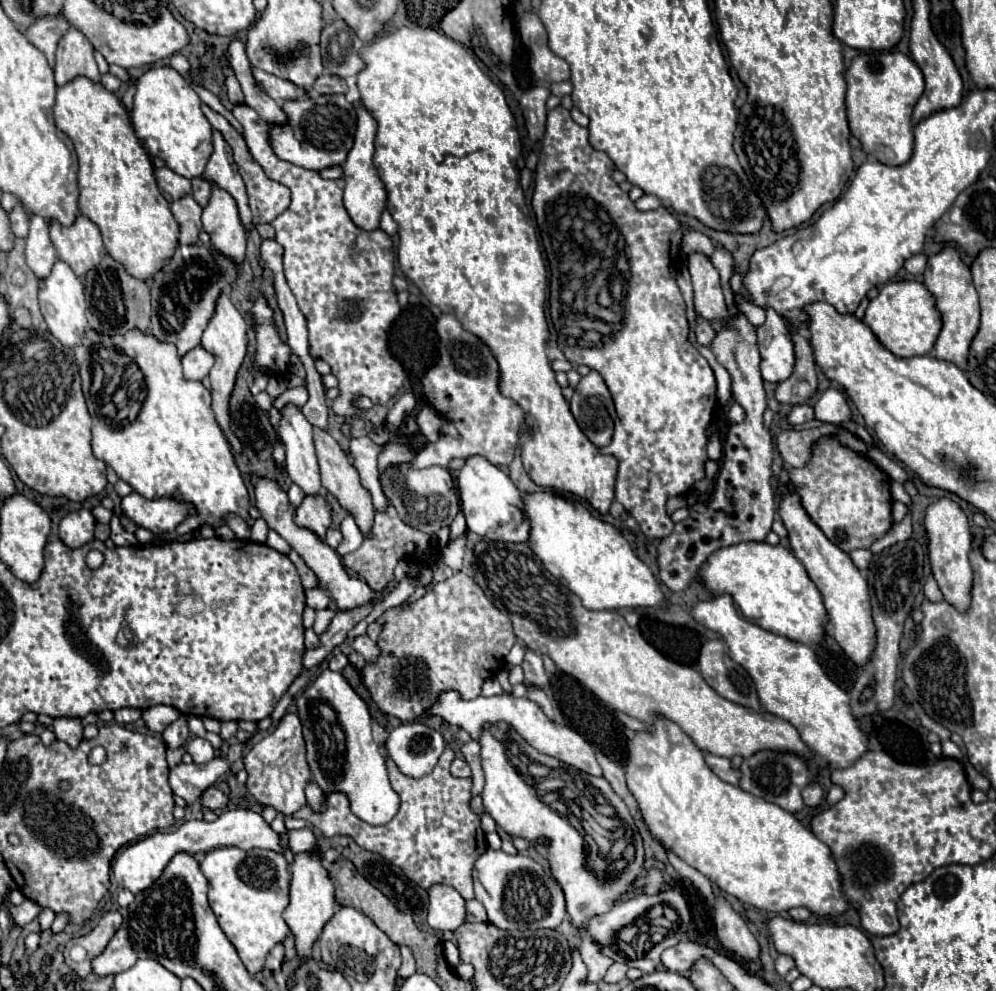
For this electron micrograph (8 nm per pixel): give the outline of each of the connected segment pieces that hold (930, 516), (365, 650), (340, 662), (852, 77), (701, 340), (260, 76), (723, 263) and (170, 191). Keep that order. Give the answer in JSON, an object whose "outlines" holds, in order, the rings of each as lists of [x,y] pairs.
{"outlines":[[[[939,499],[929,505],[925,515],[925,529],[929,533],[929,561],[933,575],[943,591],[945,601],[955,605],[957,609],[967,609],[973,571],[969,565],[969,549],[971,549],[971,531],[969,521],[963,509],[951,499]]],[[[367,635],[355,637],[353,649],[355,649],[357,653],[361,653],[361,655],[365,657],[365,661],[375,661],[375,657],[379,655],[379,649],[375,649],[375,643],[373,643]]],[[[337,651],[337,653],[333,653],[333,655],[329,657],[327,667],[329,667],[331,671],[341,671],[347,663],[349,663],[349,661],[347,661],[347,655],[343,655],[341,651]]],[[[899,51],[893,53],[879,53],[879,55],[857,55],[847,71],[847,117],[851,133],[861,141],[861,147],[867,155],[877,159],[883,165],[903,165],[913,155],[913,125],[911,113],[917,99],[923,93],[923,73],[915,65],[915,61]]],[[[697,315],[697,329],[695,329],[695,333],[697,333],[697,343],[699,343],[699,345],[711,347],[713,337],[715,337],[715,331],[713,331],[711,325],[709,325],[707,321],[703,321],[699,315]]],[[[253,69],[253,77],[261,87],[261,91],[265,91],[275,101],[289,101],[289,99],[303,97],[303,93],[299,93],[299,89],[295,89],[295,85],[291,85],[291,81],[287,79],[263,73],[261,69]]],[[[715,249],[712,254],[711,261],[719,271],[719,275],[721,275],[721,287],[723,287],[723,295],[725,295],[725,301],[727,301],[727,305],[729,305],[729,309],[733,311],[733,315],[737,317],[739,315],[739,311],[733,307],[733,291],[731,291],[731,285],[729,285],[729,281],[731,281],[731,277],[733,277],[733,257],[731,257],[731,253],[727,253],[725,249]]],[[[167,167],[155,169],[155,179],[157,179],[159,191],[163,193],[163,197],[167,201],[169,201],[169,195],[171,195],[171,199],[179,199],[191,191],[191,181],[187,181],[185,177],[179,177],[177,173],[173,173]]]]}

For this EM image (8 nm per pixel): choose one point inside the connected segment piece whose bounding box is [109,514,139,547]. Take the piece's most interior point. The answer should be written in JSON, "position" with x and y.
{"position":[120,537]}

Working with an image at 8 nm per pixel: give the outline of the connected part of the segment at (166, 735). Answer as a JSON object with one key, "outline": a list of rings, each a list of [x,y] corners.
{"outline":[[[179,717],[179,721],[173,721],[165,731],[163,731],[163,741],[167,743],[167,747],[177,749],[183,747],[189,739],[189,729],[187,729],[187,721],[185,717]]]}

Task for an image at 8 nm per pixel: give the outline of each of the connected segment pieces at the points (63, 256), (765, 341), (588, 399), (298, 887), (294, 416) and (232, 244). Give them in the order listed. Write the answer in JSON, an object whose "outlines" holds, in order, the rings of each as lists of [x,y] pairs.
{"outlines":[[[[79,215],[75,225],[67,229],[53,221],[51,239],[57,249],[57,257],[67,263],[79,279],[85,279],[85,275],[97,267],[105,255],[99,227],[83,215]]],[[[765,309],[765,311],[767,311],[767,321],[761,327],[757,327],[761,375],[765,381],[781,383],[789,379],[793,373],[795,343],[783,319],[773,309]]],[[[597,371],[581,377],[569,405],[577,425],[595,447],[605,447],[611,443],[617,413],[611,393]]],[[[321,851],[295,853],[289,871],[291,871],[291,889],[289,889],[289,905],[283,911],[283,919],[289,925],[289,931],[295,939],[295,951],[297,951],[301,963],[305,963],[307,959],[315,959],[313,949],[315,949],[315,943],[321,935],[321,929],[337,911],[335,887],[329,877],[329,871],[323,865]]],[[[289,405],[281,411],[283,421],[279,435],[287,445],[287,473],[305,495],[323,495],[325,489],[319,477],[319,463],[313,445],[313,425],[303,417],[301,409]]],[[[213,185],[209,205],[203,209],[203,231],[211,239],[211,247],[229,257],[237,267],[245,261],[247,233],[239,221],[235,199]]]]}

